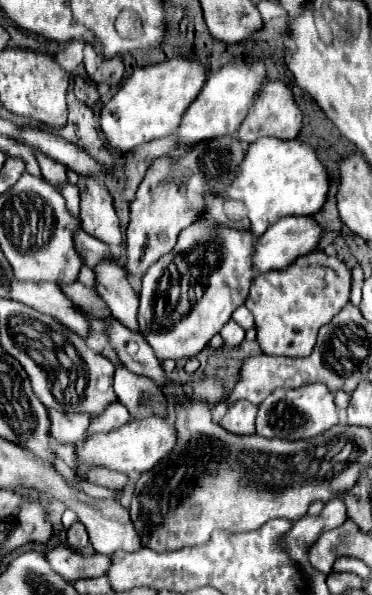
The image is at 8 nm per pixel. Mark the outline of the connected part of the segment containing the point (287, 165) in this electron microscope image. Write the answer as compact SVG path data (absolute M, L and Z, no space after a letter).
M256 140L240 164L234 184L216 198L208 200L204 224L224 224L234 228L252 228L262 236L268 224L276 224L284 216L316 214L326 204L330 190L330 176L316 154L316 148L304 140Z

